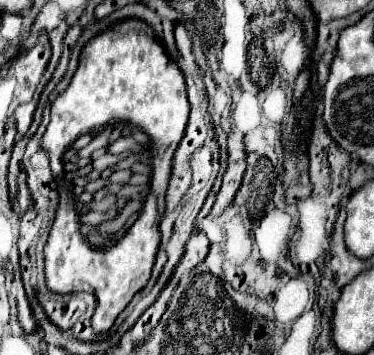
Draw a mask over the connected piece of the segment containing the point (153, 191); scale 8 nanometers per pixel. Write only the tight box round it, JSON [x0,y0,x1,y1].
[43,19,189,333]

